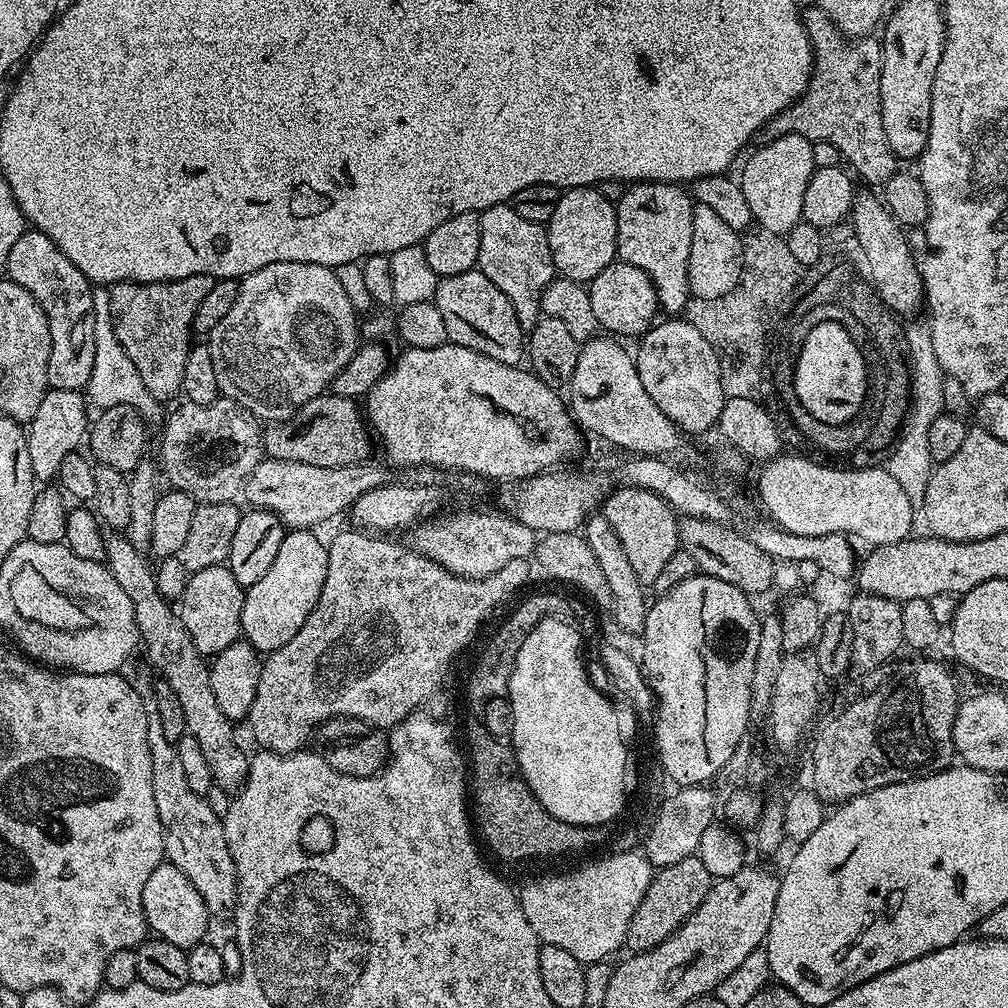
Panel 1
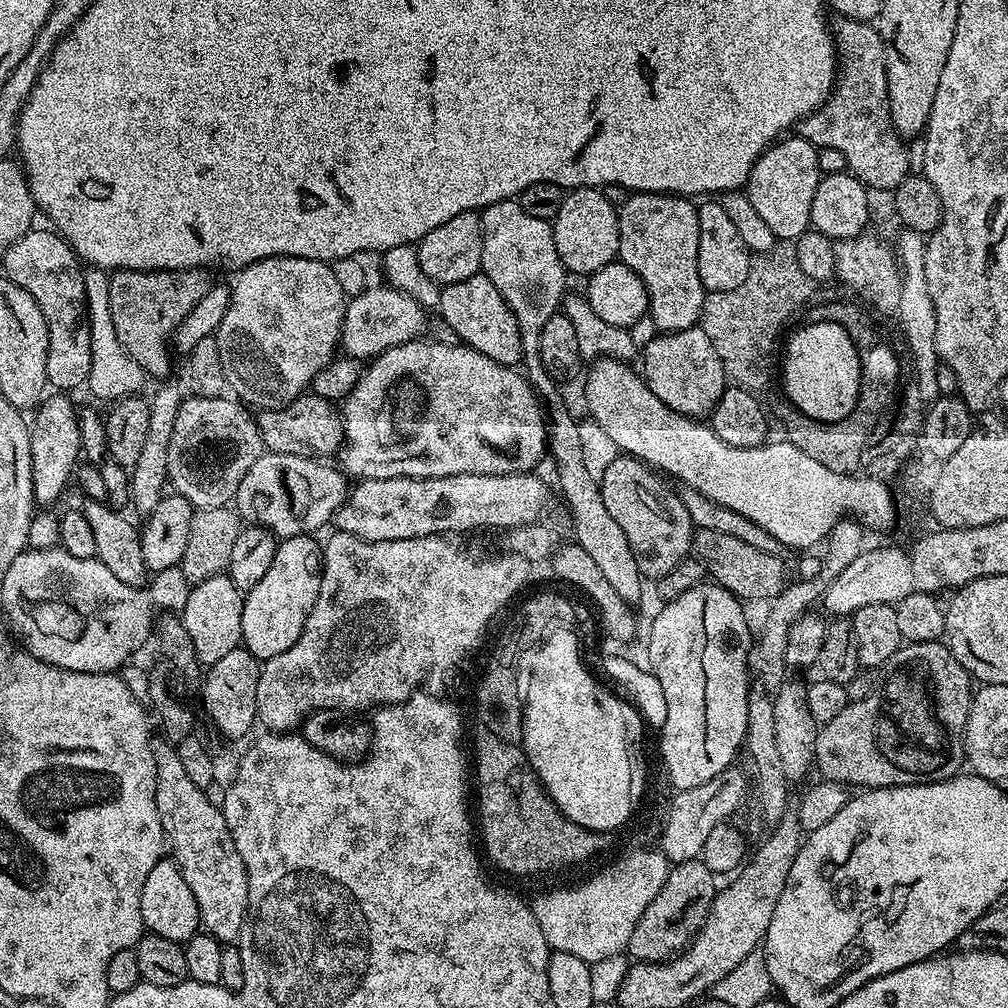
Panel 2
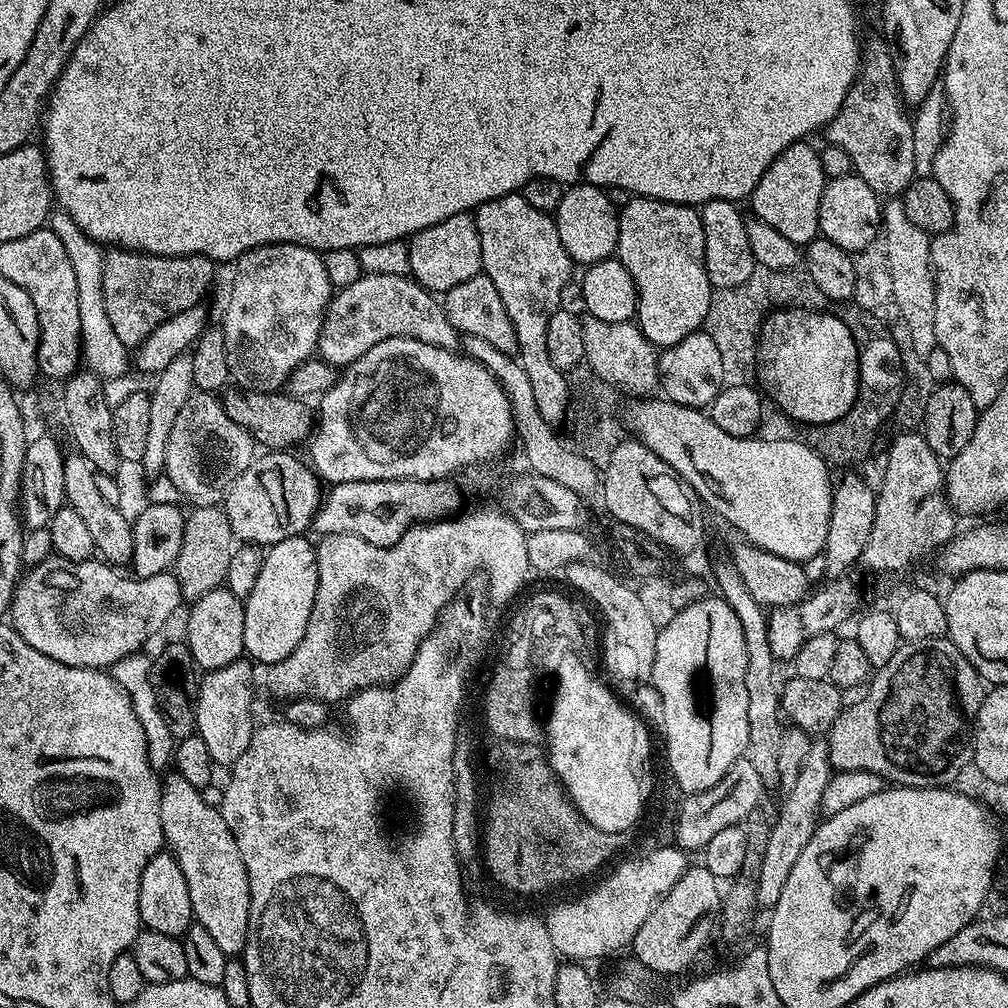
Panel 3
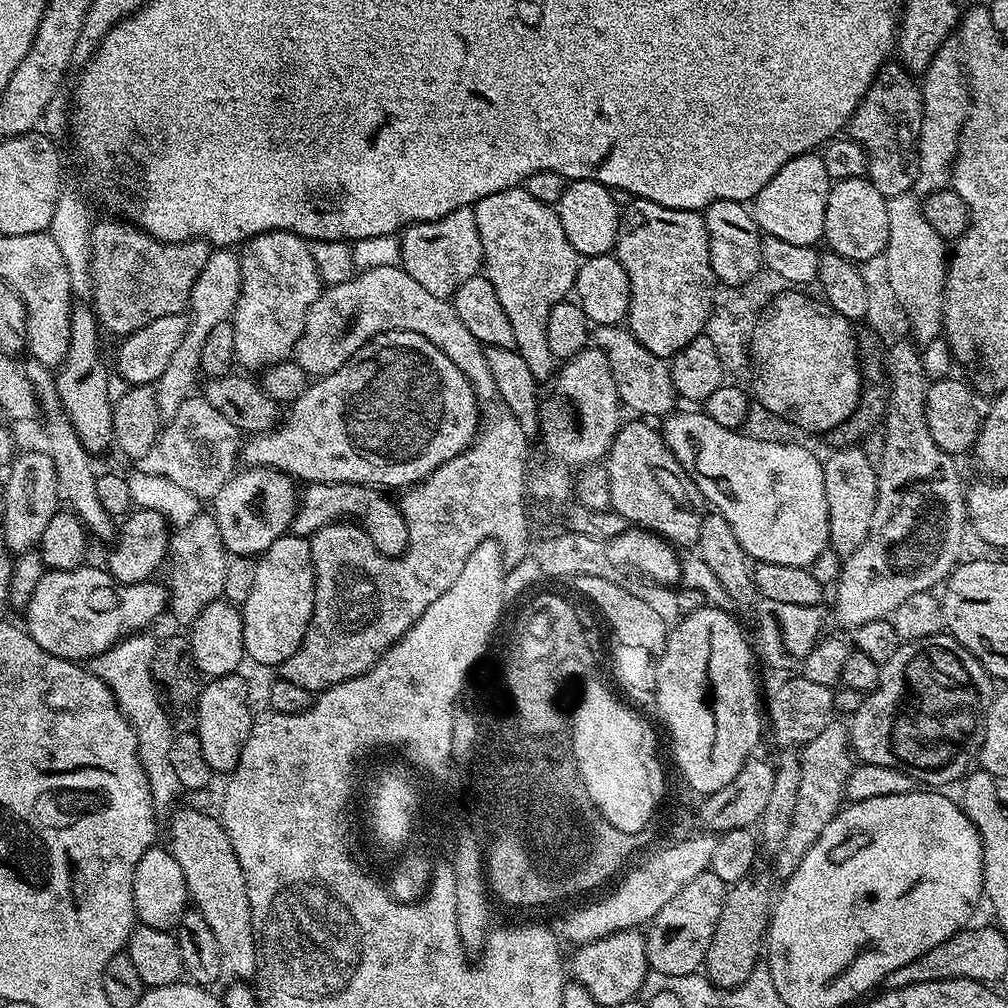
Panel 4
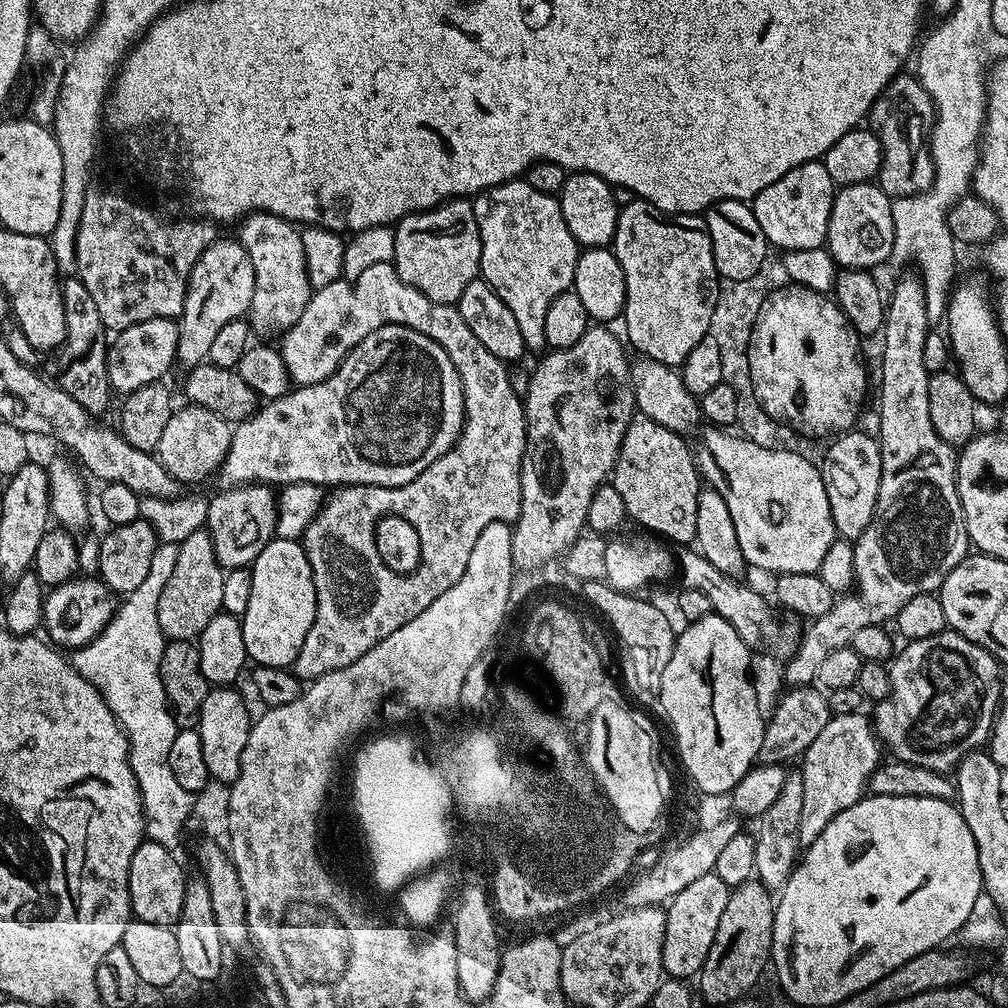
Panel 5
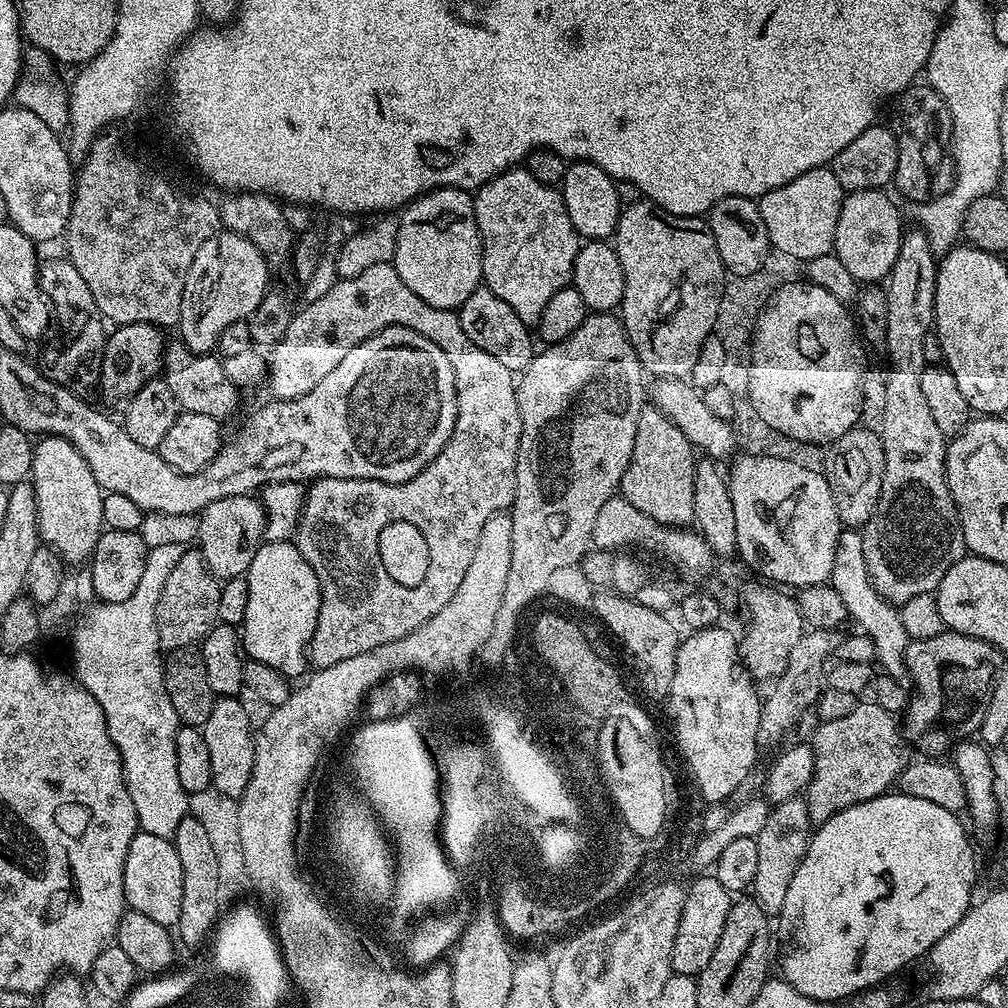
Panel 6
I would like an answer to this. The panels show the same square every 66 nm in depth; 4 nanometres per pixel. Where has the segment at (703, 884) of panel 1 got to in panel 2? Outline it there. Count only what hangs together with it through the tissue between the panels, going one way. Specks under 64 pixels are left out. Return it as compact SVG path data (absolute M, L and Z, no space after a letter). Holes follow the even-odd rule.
M700 858L672 864L662 890L658 890L654 902L642 910L642 918L638 918L634 934L630 934L627 955L642 964L659 964L661 960L671 960L684 951L712 913L712 903L718 891L716 882L717 877Z

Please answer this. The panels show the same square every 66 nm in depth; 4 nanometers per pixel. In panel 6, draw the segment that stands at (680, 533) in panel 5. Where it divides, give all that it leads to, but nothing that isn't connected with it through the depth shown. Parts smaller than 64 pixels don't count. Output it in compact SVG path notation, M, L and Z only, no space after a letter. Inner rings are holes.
M645 403L638 414L638 434L634 438L632 460L626 466L626 474L622 474L619 495L655 522L676 528L691 525L694 521L694 470L697 459L697 453L686 434L682 434L682 430L674 426L674 422L670 422L670 418L666 418L666 414L662 414L655 404Z

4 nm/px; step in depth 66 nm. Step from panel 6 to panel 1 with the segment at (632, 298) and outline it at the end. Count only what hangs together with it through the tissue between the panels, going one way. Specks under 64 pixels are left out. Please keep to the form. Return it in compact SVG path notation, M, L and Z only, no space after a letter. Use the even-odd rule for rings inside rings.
M657 180L632 182L616 203L616 255L638 270L646 270L656 288L656 302L665 313L685 311L692 296L688 266L690 241L694 235L694 200L678 184L663 184Z

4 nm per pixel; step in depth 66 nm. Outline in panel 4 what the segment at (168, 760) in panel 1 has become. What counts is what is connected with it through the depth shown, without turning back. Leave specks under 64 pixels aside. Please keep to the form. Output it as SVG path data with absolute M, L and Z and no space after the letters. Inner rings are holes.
M190 808L177 810L171 813L168 848L186 878L189 899L202 913L218 942L220 980L228 984L235 979L251 981L256 975L256 939L252 932L249 890L233 844L223 825L213 815L210 817Z

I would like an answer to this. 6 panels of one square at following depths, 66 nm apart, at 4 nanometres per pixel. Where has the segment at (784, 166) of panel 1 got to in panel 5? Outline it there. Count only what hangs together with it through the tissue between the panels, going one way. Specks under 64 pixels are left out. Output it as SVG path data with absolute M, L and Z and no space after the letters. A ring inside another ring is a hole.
M811 160L802 166L794 166L790 174L782 174L778 182L770 182L750 201L754 218L762 226L769 245L773 249L782 248L785 253L811 248L825 247L830 226L830 210L838 185L830 178L830 173L820 160Z

